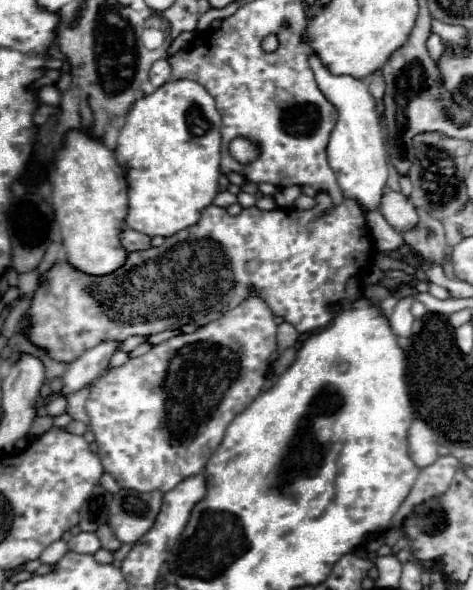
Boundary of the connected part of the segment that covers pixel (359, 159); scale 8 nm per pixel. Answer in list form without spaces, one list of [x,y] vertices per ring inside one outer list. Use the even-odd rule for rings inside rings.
[[[310,53],[308,61],[310,61],[310,67],[314,71],[320,91],[338,111],[338,119],[336,119],[336,125],[330,133],[330,141],[326,147],[328,165],[336,173],[338,185],[342,187],[346,197],[362,203],[362,207],[366,211],[376,209],[380,203],[380,197],[384,193],[386,177],[388,177],[388,155],[384,149],[376,101],[366,85],[366,81],[354,79],[348,75],[332,75],[316,53]]]

